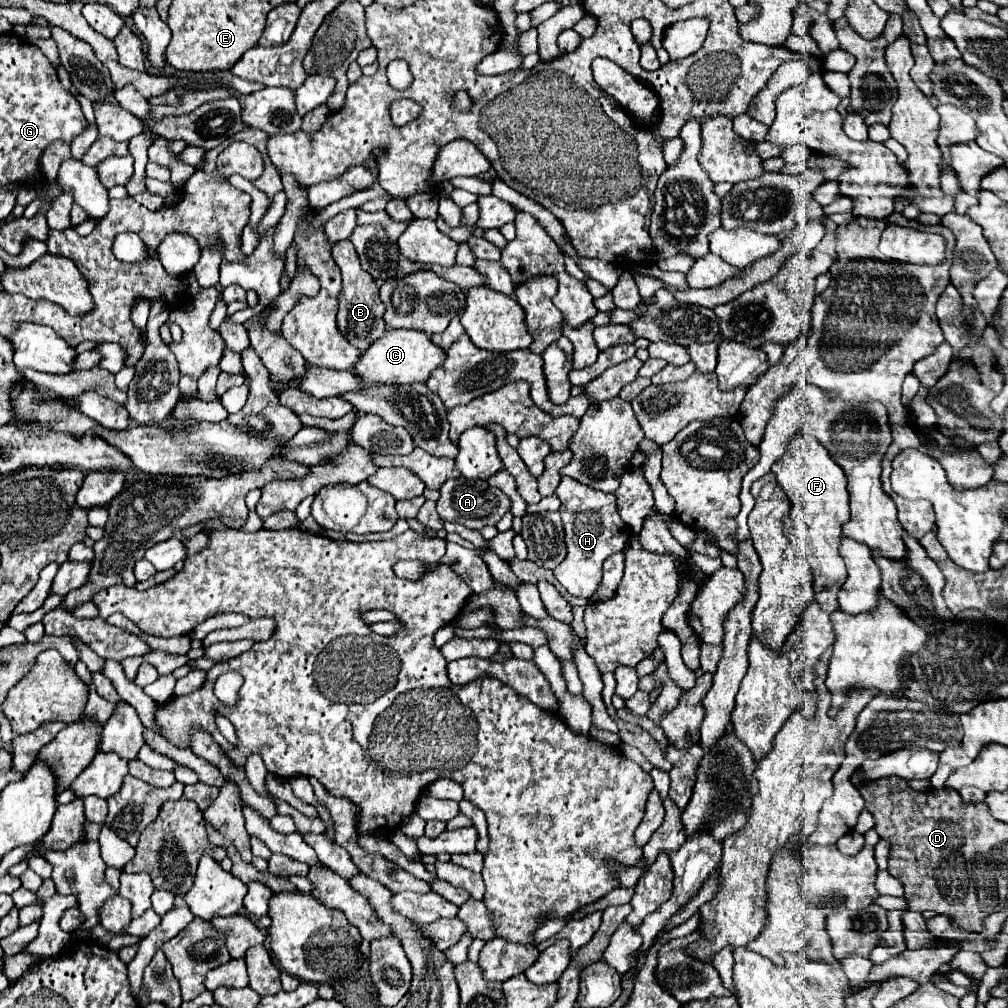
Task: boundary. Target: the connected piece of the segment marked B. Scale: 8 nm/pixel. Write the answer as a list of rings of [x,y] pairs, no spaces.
[[[345,239],[333,247],[333,257],[343,273],[343,287],[341,287],[341,295],[339,295],[339,313],[337,313],[339,331],[351,345],[355,345],[359,351],[365,351],[375,339],[379,339],[387,331],[387,327],[383,323],[385,307],[379,299],[379,287],[375,285],[373,277],[361,269],[357,251],[349,239]]]

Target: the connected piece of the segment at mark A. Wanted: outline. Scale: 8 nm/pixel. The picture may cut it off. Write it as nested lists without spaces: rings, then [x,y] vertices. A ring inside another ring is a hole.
[[[463,477],[459,479],[449,479],[443,483],[443,487],[439,489],[441,497],[437,501],[437,511],[445,521],[453,521],[453,523],[461,523],[469,529],[483,529],[485,525],[497,525],[501,521],[501,517],[505,515],[505,511],[511,507],[511,501],[507,499],[505,493],[501,493],[499,489],[491,487],[487,481],[467,481]]]

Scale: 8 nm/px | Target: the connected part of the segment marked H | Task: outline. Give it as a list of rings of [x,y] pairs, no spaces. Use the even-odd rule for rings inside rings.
[[[563,477],[555,495],[561,499],[559,511],[565,525],[567,557],[557,565],[557,569],[553,569],[553,573],[557,581],[567,589],[567,593],[589,599],[601,583],[603,561],[609,555],[623,551],[627,541],[631,539],[631,533],[617,511],[617,499],[613,493],[595,491],[591,487],[577,483],[575,479]]]

